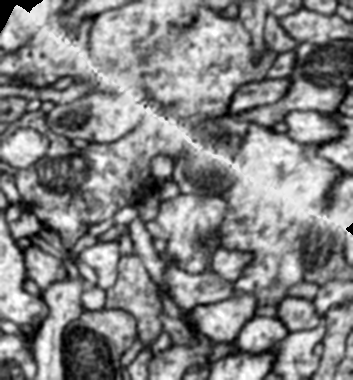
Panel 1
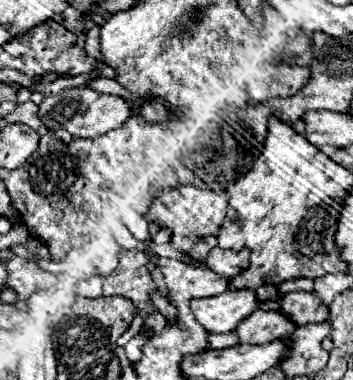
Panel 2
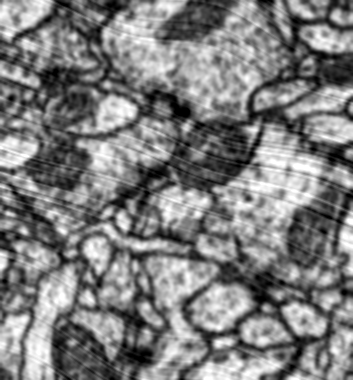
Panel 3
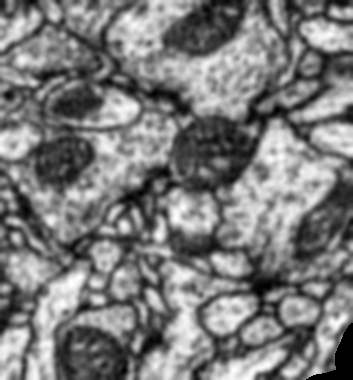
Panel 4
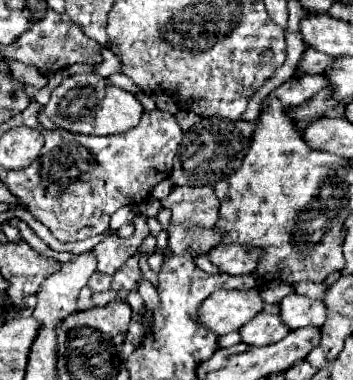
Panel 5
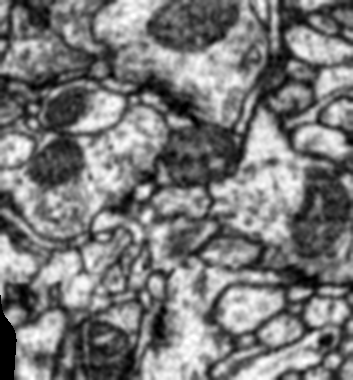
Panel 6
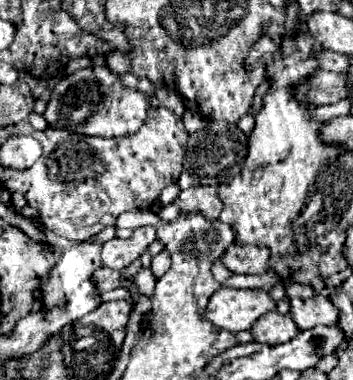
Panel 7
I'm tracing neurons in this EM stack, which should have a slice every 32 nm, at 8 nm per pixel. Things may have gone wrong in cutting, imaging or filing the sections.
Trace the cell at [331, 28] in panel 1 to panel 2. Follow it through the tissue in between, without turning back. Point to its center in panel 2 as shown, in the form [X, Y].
[316, 15]

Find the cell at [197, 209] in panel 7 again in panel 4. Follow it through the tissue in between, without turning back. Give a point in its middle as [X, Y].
[192, 213]

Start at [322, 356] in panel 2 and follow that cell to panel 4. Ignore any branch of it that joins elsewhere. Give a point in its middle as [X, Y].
[291, 371]

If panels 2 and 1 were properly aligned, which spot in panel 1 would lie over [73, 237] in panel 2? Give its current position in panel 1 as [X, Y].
[83, 227]

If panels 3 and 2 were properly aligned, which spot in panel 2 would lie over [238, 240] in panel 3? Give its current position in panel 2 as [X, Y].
[250, 251]

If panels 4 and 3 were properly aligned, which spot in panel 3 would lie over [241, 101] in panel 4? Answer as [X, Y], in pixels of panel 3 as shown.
[244, 99]

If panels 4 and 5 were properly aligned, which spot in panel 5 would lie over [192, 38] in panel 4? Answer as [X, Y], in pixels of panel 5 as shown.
[186, 34]

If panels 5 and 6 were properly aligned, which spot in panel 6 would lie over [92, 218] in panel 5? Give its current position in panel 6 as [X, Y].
[73, 218]

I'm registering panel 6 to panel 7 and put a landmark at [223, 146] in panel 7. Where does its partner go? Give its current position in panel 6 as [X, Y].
[217, 149]

